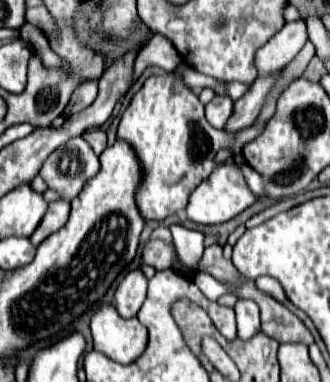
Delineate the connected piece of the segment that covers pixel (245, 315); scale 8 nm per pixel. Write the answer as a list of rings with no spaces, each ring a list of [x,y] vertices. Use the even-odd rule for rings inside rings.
[[[238,301],[234,305],[236,311],[236,321],[238,321],[238,337],[240,339],[250,339],[260,331],[260,309],[254,301]]]

